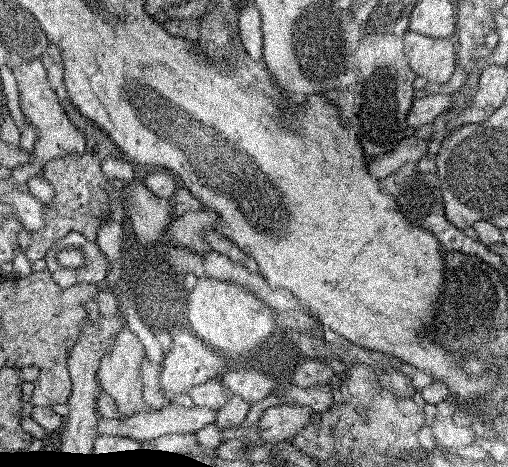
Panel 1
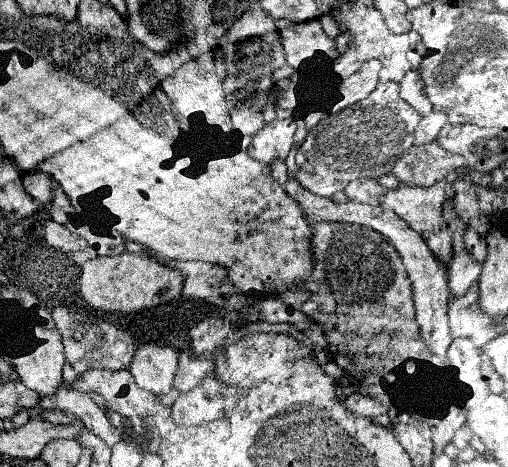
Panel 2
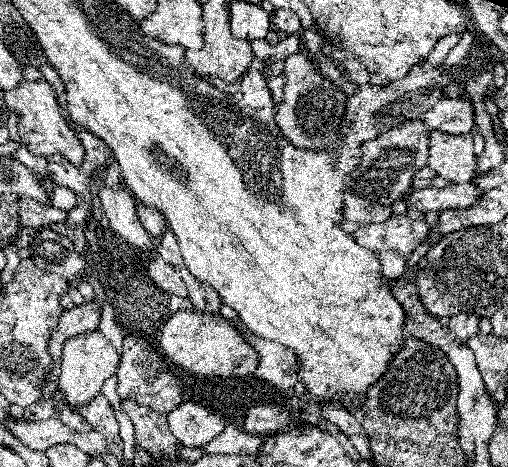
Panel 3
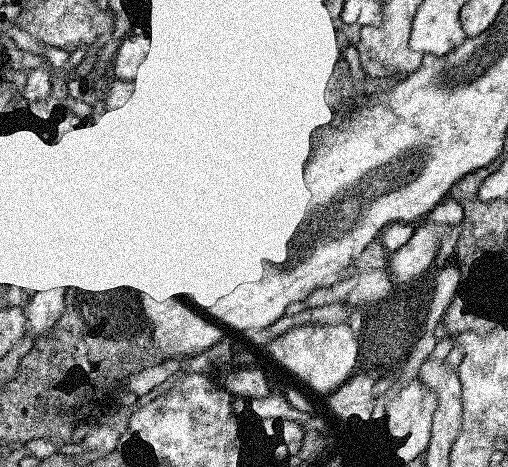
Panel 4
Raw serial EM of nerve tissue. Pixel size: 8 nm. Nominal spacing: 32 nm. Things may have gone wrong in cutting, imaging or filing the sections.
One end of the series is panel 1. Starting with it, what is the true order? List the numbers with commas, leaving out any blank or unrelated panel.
1, 4, 3, 2

